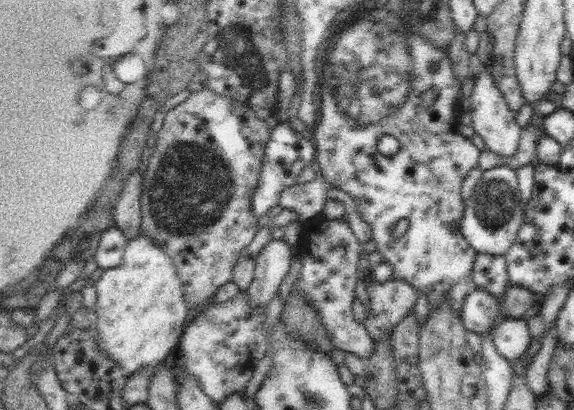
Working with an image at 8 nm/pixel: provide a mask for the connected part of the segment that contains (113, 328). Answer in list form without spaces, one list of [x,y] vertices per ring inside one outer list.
[[[139,233],[129,239],[124,250],[123,260],[115,268],[105,269],[95,286],[98,316],[100,349],[115,362],[118,362],[128,376],[142,366],[158,368],[166,361],[171,350],[180,344],[184,334],[185,318],[189,308],[183,296],[181,281],[171,257],[150,236]]]

